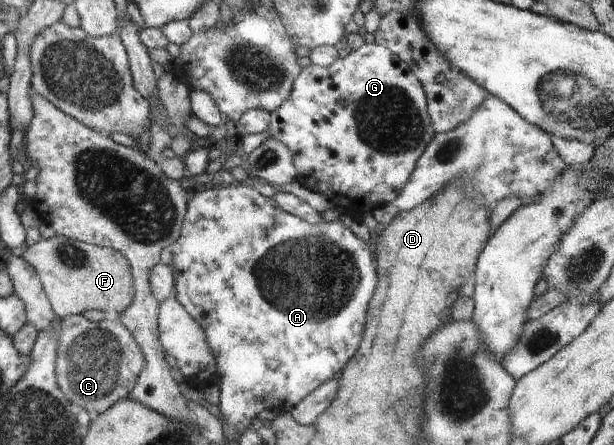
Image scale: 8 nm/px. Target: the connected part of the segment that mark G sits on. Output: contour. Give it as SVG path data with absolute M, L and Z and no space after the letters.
M376 42L365 43L359 49L350 51L346 57L335 59L329 67L321 67L312 63L310 66L301 68L292 85L289 97L281 103L277 110L270 112L269 132L271 137L287 147L291 157L293 157L293 165L297 169L297 173L299 171L299 175L303 177L306 187L310 187L313 191L325 195L341 212L357 218L363 217L367 213L372 213L377 207L391 204L394 199L401 195L403 187L409 183L419 157L421 157L425 147L429 145L435 134L427 109L428 103L425 90L410 68L391 53L387 47Z

